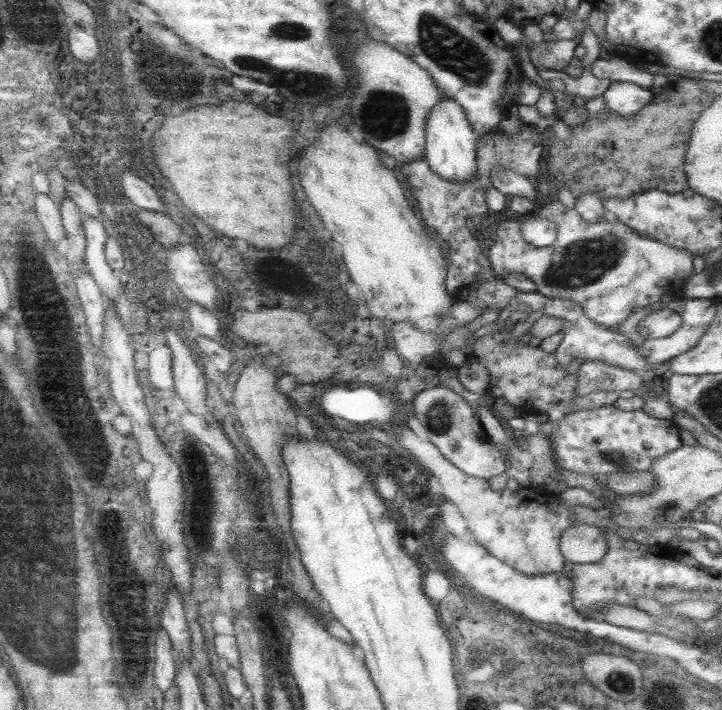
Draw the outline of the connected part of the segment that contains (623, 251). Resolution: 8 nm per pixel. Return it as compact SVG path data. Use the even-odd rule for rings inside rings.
M558 200L545 202L536 214L554 224L556 234L549 244L536 246L528 242L520 233L519 220L499 222L493 244L485 248L493 274L498 280L507 272L523 274L535 283L535 292L581 305L581 311L599 326L619 326L635 308L661 300L659 296L667 286L691 274L692 258L687 251L642 238L619 221L610 224L603 218L587 224L574 207L567 208Z

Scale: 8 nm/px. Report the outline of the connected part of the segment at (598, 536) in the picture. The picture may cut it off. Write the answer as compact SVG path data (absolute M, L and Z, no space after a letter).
M575 523L560 533L558 549L573 564L591 564L604 559L607 528Z

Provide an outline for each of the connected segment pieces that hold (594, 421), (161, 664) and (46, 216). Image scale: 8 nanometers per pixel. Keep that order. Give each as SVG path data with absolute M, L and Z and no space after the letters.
M613 404L597 407L589 410L576 410L564 414L556 421L546 421L541 427L551 440L551 452L553 460L559 466L559 470L575 472L575 474L610 474L611 472L643 472L649 470L651 462L659 456L671 452L681 446L679 440L679 428L672 419L658 419L636 410L619 410Z
M159 626L153 646L155 664L153 667L153 682L161 692L172 684L173 676L175 676L175 652L171 649L168 639L169 636Z
M35 193L34 212L50 246L54 246L53 243L57 243L65 237L57 203L51 200L49 195Z

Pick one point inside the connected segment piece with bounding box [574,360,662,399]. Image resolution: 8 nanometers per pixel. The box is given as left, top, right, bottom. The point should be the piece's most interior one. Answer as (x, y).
(594, 375)

